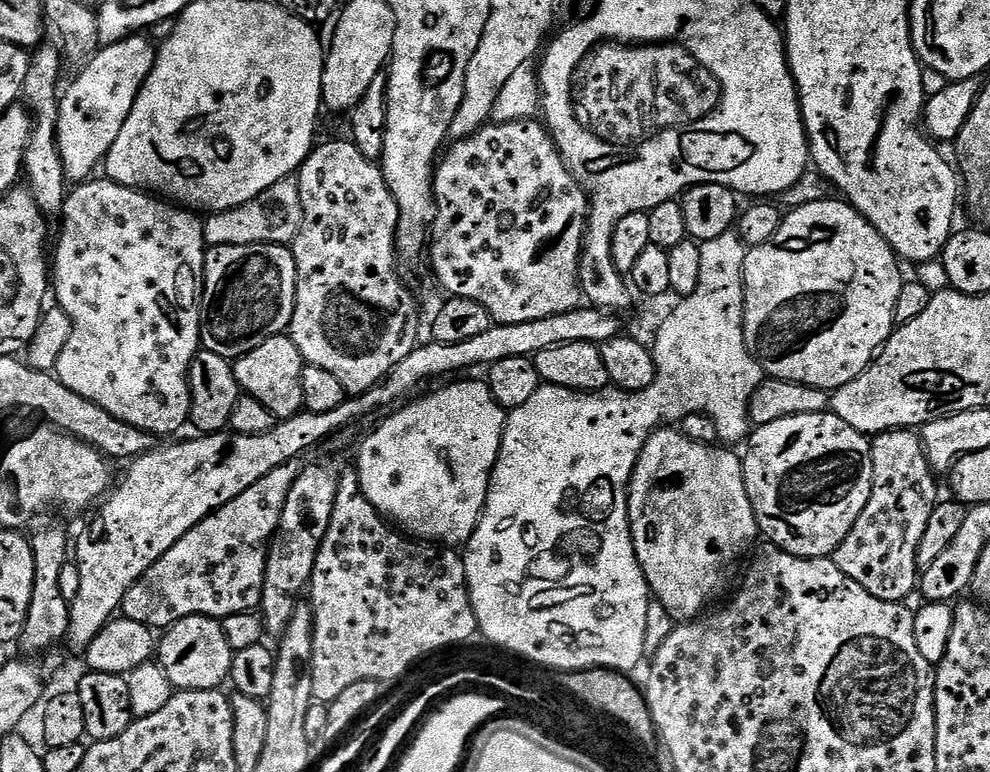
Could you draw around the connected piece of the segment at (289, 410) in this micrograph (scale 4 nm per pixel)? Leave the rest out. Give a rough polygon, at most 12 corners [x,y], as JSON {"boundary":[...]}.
{"boundary":[[288,334],[232,365],[277,421],[304,408],[304,355]]}

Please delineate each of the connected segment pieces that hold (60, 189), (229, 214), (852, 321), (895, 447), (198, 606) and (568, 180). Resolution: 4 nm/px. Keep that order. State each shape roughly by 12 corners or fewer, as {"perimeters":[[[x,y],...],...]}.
{"perimeters":[[[55,41],[29,57],[21,92],[33,119],[24,176],[40,211],[63,211],[68,179],[56,144]],[[292,178],[230,211],[211,213],[204,240],[289,245],[301,226]],[[843,199],[747,249],[744,341],[831,394],[892,335],[906,276]],[[915,431],[871,437],[866,510],[834,559],[874,598],[918,588],[938,503]],[[301,461],[198,522],[128,591],[123,619],[259,609]],[[539,119],[439,157],[432,272],[498,324],[581,307],[588,197]]]}

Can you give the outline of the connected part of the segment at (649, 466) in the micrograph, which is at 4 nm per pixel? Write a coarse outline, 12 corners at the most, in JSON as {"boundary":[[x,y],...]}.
{"boundary":[[646,442],[628,525],[651,595],[691,622],[758,540],[739,455]]}

